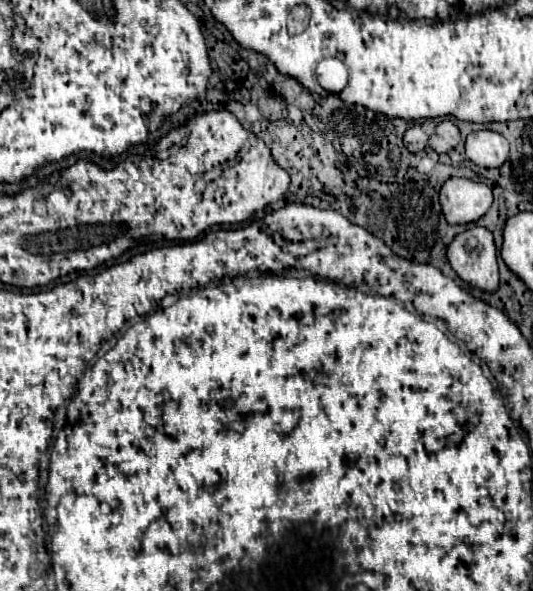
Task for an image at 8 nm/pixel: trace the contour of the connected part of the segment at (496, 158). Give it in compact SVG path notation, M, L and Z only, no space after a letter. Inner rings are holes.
M473 131L465 139L465 155L485 169L501 167L509 157L509 143L495 131Z

